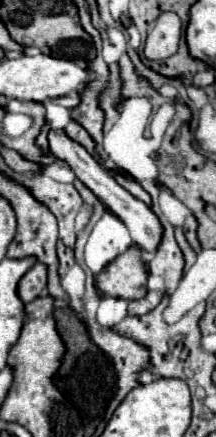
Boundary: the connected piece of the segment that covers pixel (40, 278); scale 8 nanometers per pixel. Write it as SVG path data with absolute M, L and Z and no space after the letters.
M33 264L29 272L19 280L17 284L17 296L21 302L31 302L37 296L45 294L45 266L43 264Z

